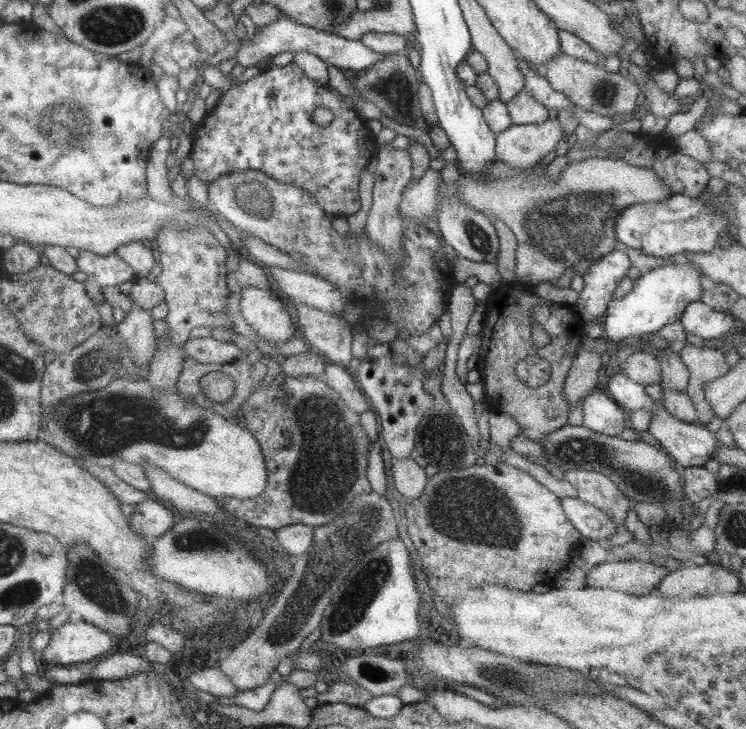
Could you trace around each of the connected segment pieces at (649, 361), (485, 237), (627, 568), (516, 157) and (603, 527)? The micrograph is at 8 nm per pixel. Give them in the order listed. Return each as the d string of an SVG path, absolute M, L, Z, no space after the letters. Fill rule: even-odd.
M636 350L621 365L621 374L644 387L648 384L660 384L661 366L652 353Z
M456 162L447 163L439 173L441 173L442 182L440 183L440 198L437 201L437 210L435 210L435 220L443 240L453 248L457 257L467 258L471 262L496 262L499 243L495 227L490 219L460 201L449 200L449 197L456 197L456 181L459 175L463 175Z
M607 560L586 571L585 583L589 588L611 588L629 595L646 595L667 576L669 570L655 566L649 560Z
M547 118L540 124L512 125L496 134L495 157L511 168L531 170L563 138L557 120Z
M559 498L561 509L569 523L579 532L582 538L597 540L599 542L609 539L617 532L618 526L597 507L573 498Z

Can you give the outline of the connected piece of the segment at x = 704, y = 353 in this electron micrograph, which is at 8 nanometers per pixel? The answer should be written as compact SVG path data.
M696 341L685 344L678 355L689 371L685 393L689 395L697 410L697 421L701 422L701 425L705 425L713 418L713 409L711 409L709 401L703 398L701 384L727 374L729 366L725 363L725 357L719 349L703 347L703 344Z

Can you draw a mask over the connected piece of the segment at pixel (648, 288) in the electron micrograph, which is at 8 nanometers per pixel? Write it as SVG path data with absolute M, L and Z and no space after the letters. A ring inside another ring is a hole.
M673 257L671 263L653 268L637 278L637 283L632 286L632 289L620 298L611 298L607 302L607 308L605 308L605 318L603 318L603 327L605 327L605 334L611 343L619 342L619 340L626 339L627 337L653 334L657 333L663 326L672 324L679 321L679 316L683 314L685 307L690 302L697 302L701 298L701 294L707 287L705 276L701 276L701 273L697 271L697 267L687 261L687 259L679 257Z

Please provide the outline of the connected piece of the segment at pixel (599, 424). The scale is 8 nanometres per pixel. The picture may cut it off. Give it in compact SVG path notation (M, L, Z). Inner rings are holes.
M595 388L582 402L582 424L590 431L618 436L628 426L627 412L611 396Z

